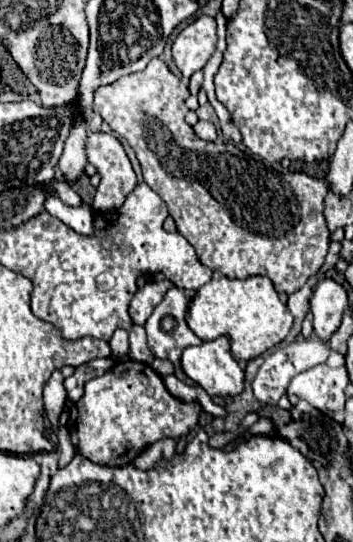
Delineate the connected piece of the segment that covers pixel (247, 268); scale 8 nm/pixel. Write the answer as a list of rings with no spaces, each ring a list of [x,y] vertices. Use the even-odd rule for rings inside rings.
[[[151,59],[143,71],[125,75],[107,87],[99,87],[99,91],[95,91],[93,111],[99,113],[103,121],[133,147],[141,163],[145,183],[167,203],[169,215],[175,219],[179,233],[195,247],[203,265],[229,279],[267,275],[277,293],[295,293],[309,277],[317,275],[325,263],[331,241],[323,215],[327,185],[305,173],[285,173],[283,193],[283,173],[275,173],[253,157],[249,169],[249,155],[233,143],[201,141],[193,127],[185,123],[185,113],[189,111],[185,107],[187,97],[187,85],[183,85],[161,59]]]

